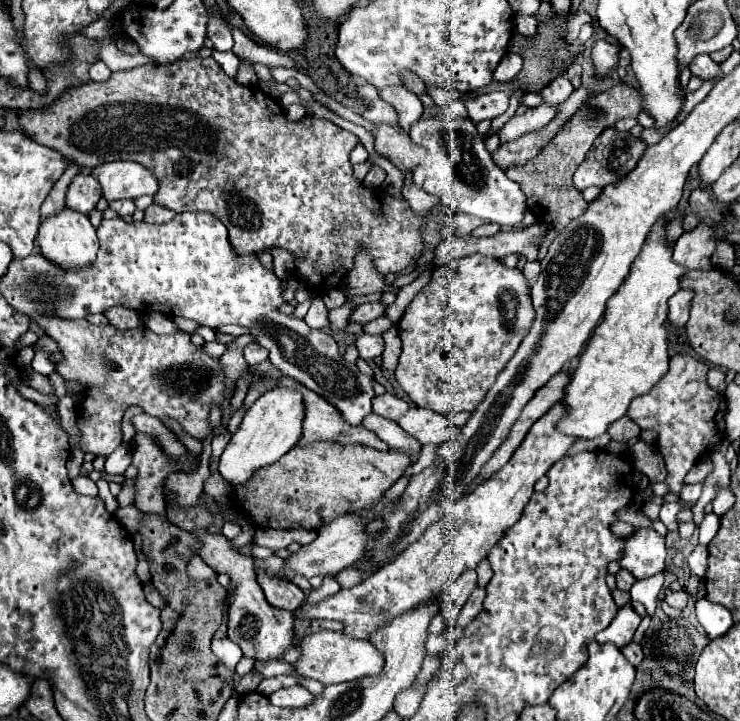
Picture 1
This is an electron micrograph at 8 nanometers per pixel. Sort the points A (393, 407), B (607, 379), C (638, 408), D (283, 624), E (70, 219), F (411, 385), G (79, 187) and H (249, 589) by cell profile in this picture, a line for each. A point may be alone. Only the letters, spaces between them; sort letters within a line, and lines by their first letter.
A
B
C
D H
E
F
G

